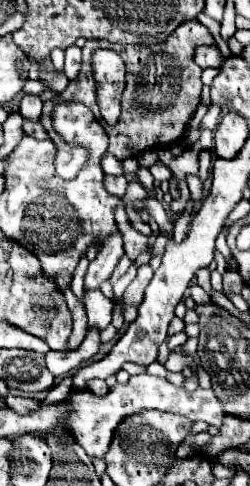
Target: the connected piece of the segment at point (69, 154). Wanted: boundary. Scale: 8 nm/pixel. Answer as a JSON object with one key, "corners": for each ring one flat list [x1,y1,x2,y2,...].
{"corners":[[59,133,51,135,51,139,53,139,55,147,57,147,57,159,55,159,57,173,63,179,73,179,81,171,81,167,87,163,87,159,89,159,87,147,71,145]]}

